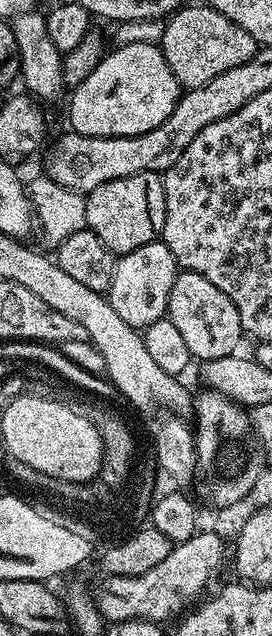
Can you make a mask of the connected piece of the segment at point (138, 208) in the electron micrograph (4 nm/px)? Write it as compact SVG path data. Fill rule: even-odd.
M159 172L130 174L126 178L114 178L114 182L102 182L98 190L84 196L84 201L87 231L95 234L117 257L161 239L166 222L166 198Z

